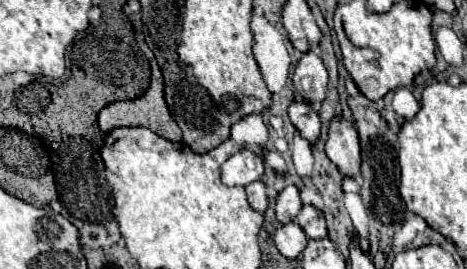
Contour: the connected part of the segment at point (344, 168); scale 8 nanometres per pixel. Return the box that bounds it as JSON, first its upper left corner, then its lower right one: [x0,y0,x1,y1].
[325,116,361,176]

